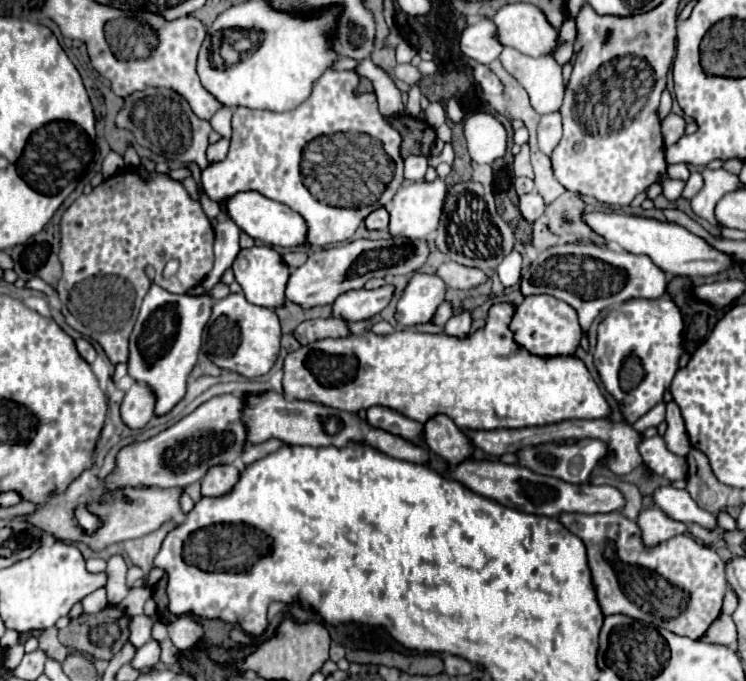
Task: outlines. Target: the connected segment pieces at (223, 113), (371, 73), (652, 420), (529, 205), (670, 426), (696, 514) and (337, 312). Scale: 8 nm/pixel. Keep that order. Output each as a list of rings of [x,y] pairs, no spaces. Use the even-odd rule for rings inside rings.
[[[221,107],[213,117],[211,117],[211,127],[221,135],[221,137],[231,137],[231,107]]]
[[[365,59],[359,63],[357,73],[361,77],[371,79],[373,89],[377,93],[377,101],[379,101],[379,111],[385,117],[395,117],[403,113],[403,101],[401,101],[401,91],[397,89],[393,77],[381,69],[379,65],[375,65],[371,59]]]
[[[657,403],[649,413],[645,413],[633,427],[637,431],[645,431],[647,427],[657,427],[661,421],[665,421],[665,403]]]
[[[531,191],[531,193],[521,195],[521,199],[519,199],[519,209],[521,209],[521,215],[523,215],[529,223],[533,223],[535,219],[539,219],[539,217],[543,215],[543,211],[545,211],[545,201],[543,201],[543,197],[541,197],[537,191]]]
[[[673,401],[667,403],[667,431],[663,439],[667,443],[667,449],[671,453],[677,453],[679,457],[685,457],[691,451],[689,435],[685,431],[685,421],[679,413],[679,407]]]
[[[671,485],[659,487],[653,493],[653,501],[657,507],[661,507],[671,519],[683,521],[683,523],[699,523],[707,529],[713,529],[715,515],[703,511],[697,507],[697,503],[691,499],[691,495],[685,489],[675,489]]]
[[[383,285],[379,289],[367,291],[357,289],[343,293],[333,303],[333,317],[343,317],[345,321],[361,321],[381,313],[395,295],[393,285]]]

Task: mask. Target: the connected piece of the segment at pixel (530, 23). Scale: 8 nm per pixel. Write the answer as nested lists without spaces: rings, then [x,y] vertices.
[[[511,3],[491,17],[499,29],[499,41],[525,55],[553,55],[559,45],[559,29],[549,25],[541,9],[531,3]]]

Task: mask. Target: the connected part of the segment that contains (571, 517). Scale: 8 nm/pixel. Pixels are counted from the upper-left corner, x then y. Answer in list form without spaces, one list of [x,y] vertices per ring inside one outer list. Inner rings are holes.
[[[619,511],[605,515],[583,515],[583,513],[561,513],[559,521],[577,535],[587,547],[587,559],[591,565],[591,575],[597,591],[599,605],[605,615],[625,613],[637,621],[645,621],[649,625],[657,625],[689,639],[701,639],[711,623],[721,613],[721,601],[727,589],[725,567],[721,557],[707,545],[699,543],[691,535],[675,535],[661,545],[647,547],[641,541],[641,531],[635,521],[627,519]]]

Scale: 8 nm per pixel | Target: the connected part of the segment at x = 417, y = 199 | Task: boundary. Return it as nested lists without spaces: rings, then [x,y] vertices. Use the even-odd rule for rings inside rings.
[[[437,177],[435,181],[415,181],[415,183],[405,183],[393,197],[389,205],[389,233],[397,237],[407,237],[407,239],[419,239],[427,237],[433,233],[439,225],[441,219],[441,209],[445,207],[445,197],[449,195],[449,185],[445,179]]]

